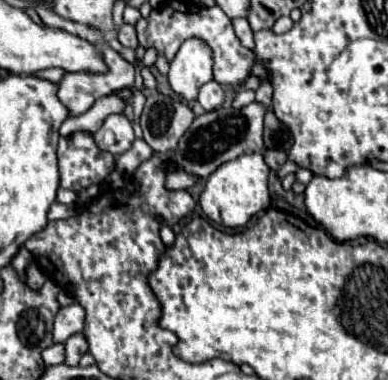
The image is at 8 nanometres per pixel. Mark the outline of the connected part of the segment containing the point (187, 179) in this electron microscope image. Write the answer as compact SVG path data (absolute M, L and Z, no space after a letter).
M178 169L168 171L168 175L166 175L166 187L168 189L188 189L188 187L192 187L196 183L200 183L200 177L198 175L182 173Z

